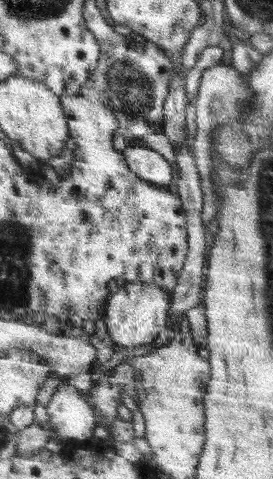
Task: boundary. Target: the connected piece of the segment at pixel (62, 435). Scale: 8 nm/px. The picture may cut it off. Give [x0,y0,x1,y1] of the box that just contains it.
[48,382,99,445]

